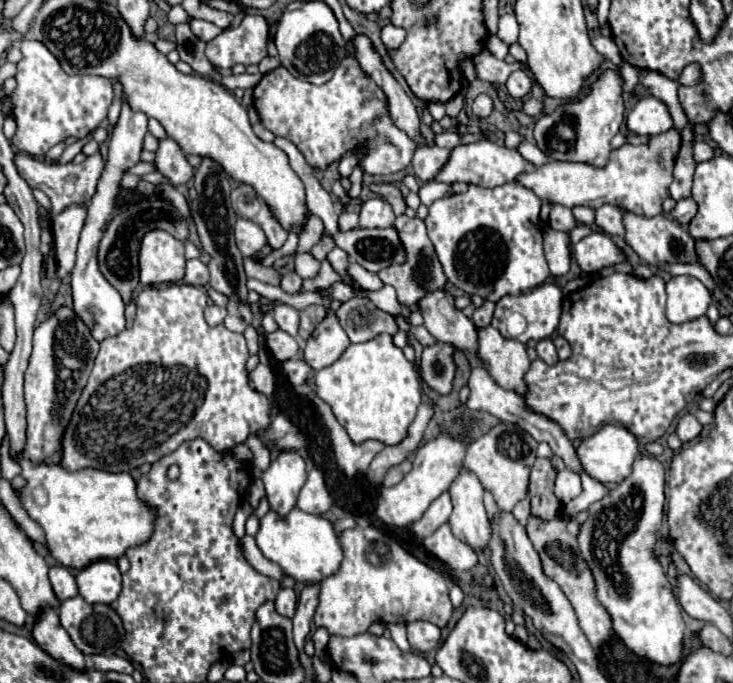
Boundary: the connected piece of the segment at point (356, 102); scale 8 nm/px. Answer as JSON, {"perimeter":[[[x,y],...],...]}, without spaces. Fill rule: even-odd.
{"perimeter":[[[345,56],[335,76],[321,86],[297,80],[279,66],[267,72],[253,88],[253,106],[267,130],[291,140],[305,154],[307,162],[319,170],[325,170],[347,152],[363,152],[357,166],[365,174],[387,176],[405,170],[417,148],[417,144],[389,120],[385,94],[363,74],[353,56]]]}

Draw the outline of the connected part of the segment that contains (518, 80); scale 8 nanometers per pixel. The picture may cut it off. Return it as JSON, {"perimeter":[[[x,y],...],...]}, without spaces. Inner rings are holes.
{"perimeter":[[[515,70],[505,86],[513,98],[525,98],[531,92],[531,78],[523,70]]]}

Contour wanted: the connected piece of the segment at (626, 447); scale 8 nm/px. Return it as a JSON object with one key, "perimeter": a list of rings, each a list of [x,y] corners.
{"perimeter":[[[607,424],[605,428],[601,428],[601,432],[597,432],[597,436],[583,440],[577,448],[577,454],[589,476],[593,476],[595,480],[599,480],[603,484],[619,484],[621,480],[625,480],[631,474],[633,462],[639,456],[639,440],[631,430],[627,430],[623,426]]]}

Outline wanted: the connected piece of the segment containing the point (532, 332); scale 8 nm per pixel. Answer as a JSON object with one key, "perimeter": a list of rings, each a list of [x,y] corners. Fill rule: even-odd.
{"perimeter":[[[545,282],[541,286],[537,286],[535,290],[531,290],[529,294],[521,294],[521,296],[503,296],[497,304],[495,304],[495,312],[493,312],[493,320],[491,326],[497,328],[505,338],[519,340],[519,342],[527,342],[527,340],[543,340],[549,338],[553,334],[553,330],[559,324],[559,316],[561,316],[561,300],[563,300],[563,292],[559,286]],[[512,315],[521,315],[527,321],[527,327],[521,327],[523,330],[516,338],[509,336],[505,330],[505,322]]]}

